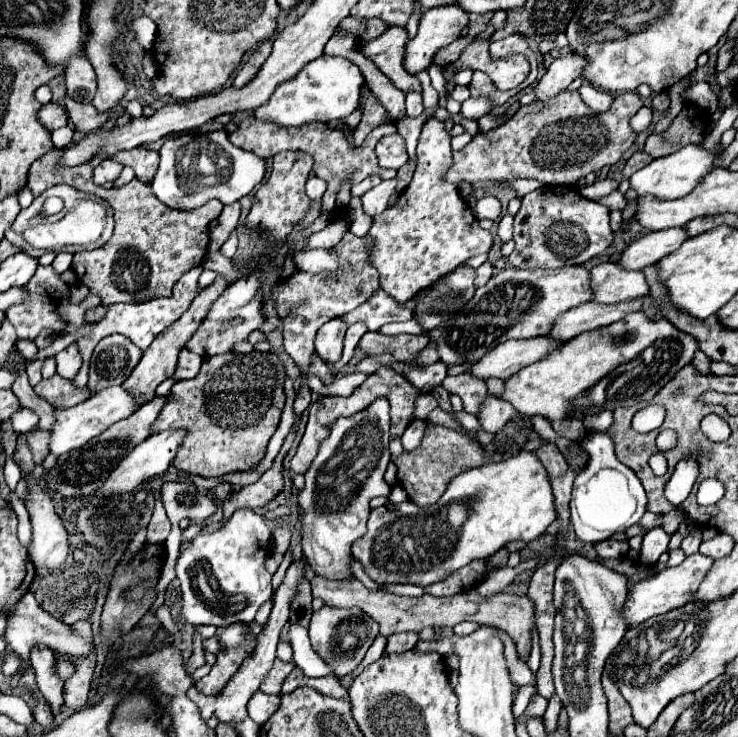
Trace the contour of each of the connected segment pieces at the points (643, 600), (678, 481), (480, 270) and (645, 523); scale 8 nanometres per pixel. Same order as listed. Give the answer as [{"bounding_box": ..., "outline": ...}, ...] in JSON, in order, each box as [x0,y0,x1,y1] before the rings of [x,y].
[{"bounding_box":[622,554,714,626],"outline":[[[692,554],[680,566],[666,568],[666,570],[662,570],[662,572],[650,576],[650,578],[644,578],[642,582],[636,582],[634,586],[630,586],[628,594],[626,594],[624,608],[622,608],[626,624],[628,626],[636,626],[636,624],[642,624],[644,620],[648,620],[652,616],[666,614],[666,612],[670,612],[674,608],[680,608],[696,592],[698,584],[706,576],[706,572],[712,566],[712,562],[714,562],[712,558],[706,558],[702,554]]]},{"bounding_box":[664,458,698,506],"outline":[[[684,458],[682,462],[678,462],[672,478],[664,486],[666,500],[674,506],[684,502],[688,498],[692,486],[694,486],[696,476],[698,476],[698,464],[694,458]]]},{"bounding_box":[474,262,494,288],"outline":[[[484,262],[476,269],[476,278],[474,284],[476,288],[483,286],[493,276],[494,266],[489,262]]]},{"bounding_box":[637,511,662,532],"outline":[[[647,511],[637,524],[640,525],[646,532],[648,532],[654,527],[661,526],[662,519],[662,515]]]}]

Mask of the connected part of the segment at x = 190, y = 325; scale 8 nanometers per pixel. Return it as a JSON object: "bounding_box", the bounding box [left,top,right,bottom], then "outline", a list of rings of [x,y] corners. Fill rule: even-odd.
{"bounding_box":[122,276,230,404],"outline":[[[218,276],[214,284],[210,284],[206,290],[202,290],[200,296],[196,296],[196,300],[190,304],[190,308],[174,322],[170,324],[164,332],[160,332],[154,342],[150,344],[150,348],[144,352],[142,360],[138,362],[138,366],[134,368],[134,372],[126,378],[126,382],[122,386],[126,386],[126,390],[130,390],[130,394],[142,394],[142,404],[144,402],[150,402],[150,398],[154,398],[154,390],[160,382],[164,382],[166,378],[172,378],[174,370],[176,370],[176,364],[178,364],[178,352],[184,348],[184,344],[190,340],[190,336],[196,332],[196,328],[202,324],[206,312],[210,310],[212,302],[218,298],[218,294],[222,294],[230,284]]]}

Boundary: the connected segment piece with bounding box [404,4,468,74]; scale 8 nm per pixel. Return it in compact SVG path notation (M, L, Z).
M458 4L426 10L420 18L418 34L406 44L404 70L408 74L428 70L438 50L454 42L466 26L468 14Z

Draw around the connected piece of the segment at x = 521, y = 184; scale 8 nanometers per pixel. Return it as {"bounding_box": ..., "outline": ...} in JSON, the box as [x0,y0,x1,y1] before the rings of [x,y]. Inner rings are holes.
{"bounding_box":[508,180,544,196],"outline":[[[514,180],[514,182],[508,182],[508,184],[516,188],[518,196],[526,196],[528,192],[532,192],[532,190],[536,190],[536,188],[542,188],[542,186],[544,186],[544,184],[542,184],[542,182],[538,182],[538,180]]]}

